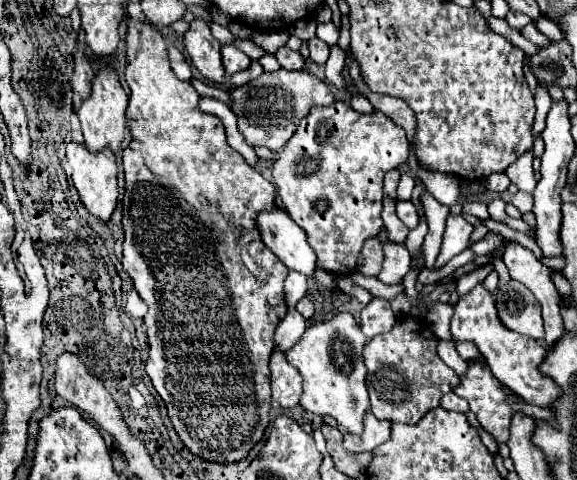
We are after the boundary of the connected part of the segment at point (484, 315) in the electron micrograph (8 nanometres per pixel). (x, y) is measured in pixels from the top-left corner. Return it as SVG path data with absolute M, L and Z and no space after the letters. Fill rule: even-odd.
M479 283L473 287L467 295L459 299L455 305L455 313L451 317L451 337L455 341L473 341L479 351L483 353L485 361L489 363L493 375L509 387L513 393L517 393L521 399L539 405L539 407L553 407L553 403L561 397L561 387L547 375L539 371L541 363L547 357L547 347L543 347L539 341L531 337L523 337L517 333L511 333L509 329L503 329L503 323L497 317L497 307L493 295Z

